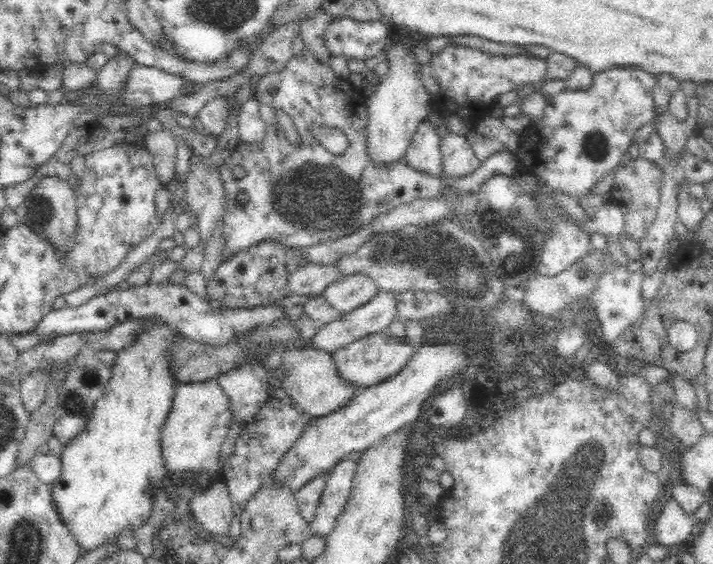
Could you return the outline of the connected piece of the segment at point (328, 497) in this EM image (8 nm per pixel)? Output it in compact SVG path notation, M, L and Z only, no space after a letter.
M342 459L333 467L333 476L327 478L314 518L307 521L311 535L324 537L330 534L336 516L346 504L356 473L357 464L351 459Z

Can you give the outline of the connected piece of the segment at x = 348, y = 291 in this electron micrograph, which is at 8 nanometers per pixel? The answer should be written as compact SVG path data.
M346 276L332 282L323 294L338 313L346 314L369 302L377 292L366 276Z

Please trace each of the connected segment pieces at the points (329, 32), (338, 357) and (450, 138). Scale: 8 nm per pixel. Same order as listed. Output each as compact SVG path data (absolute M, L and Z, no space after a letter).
M348 16L336 17L322 32L322 49L328 56L346 60L381 57L388 30L382 21L358 22Z
M371 333L365 337L360 337L347 346L331 352L334 371L340 377L340 381L350 385L350 389L365 389L374 385L379 385L386 378L394 376L402 364L413 352L416 351L406 343L400 343L389 334Z
M447 132L438 138L444 170L453 176L466 176L473 173L481 161L474 155L466 134Z

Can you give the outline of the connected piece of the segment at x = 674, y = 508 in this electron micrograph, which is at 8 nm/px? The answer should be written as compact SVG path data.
M671 497L662 506L652 532L656 542L664 546L676 546L684 544L692 537L694 519L691 518L681 505Z

